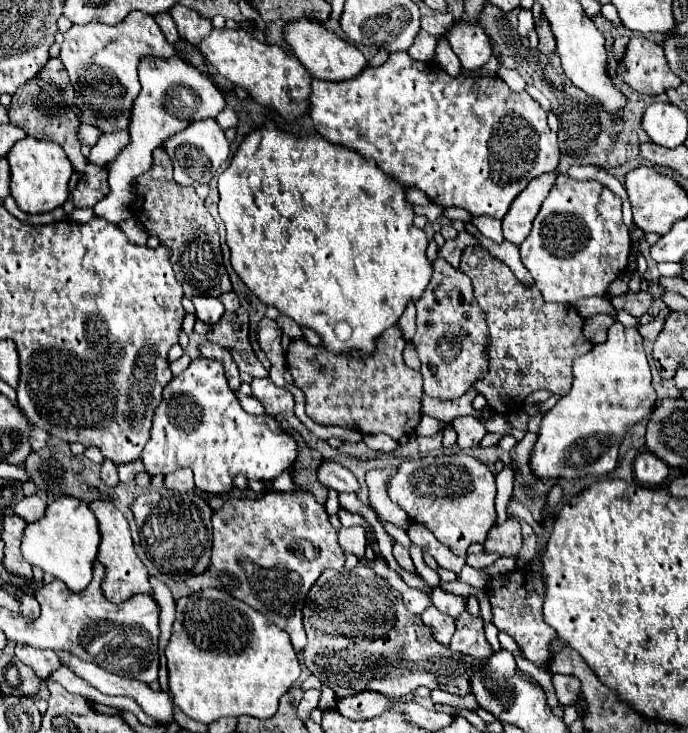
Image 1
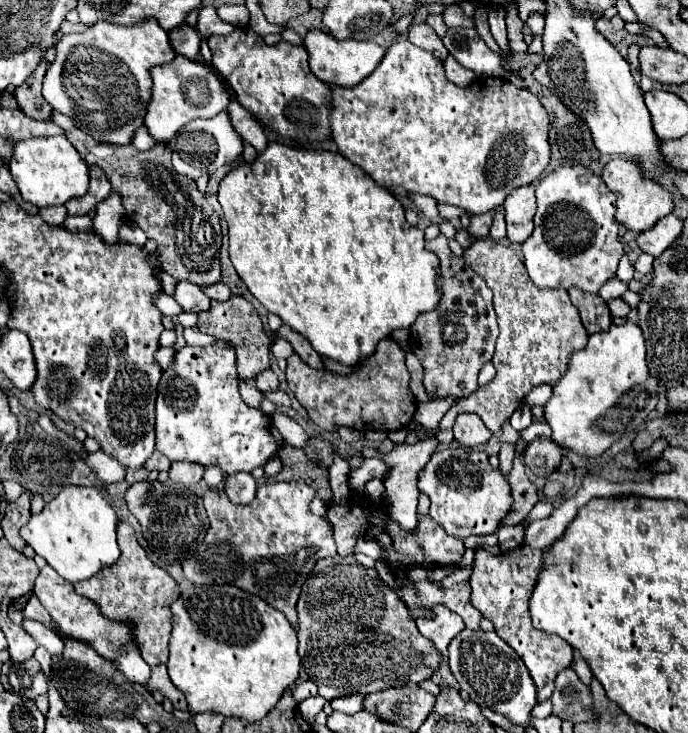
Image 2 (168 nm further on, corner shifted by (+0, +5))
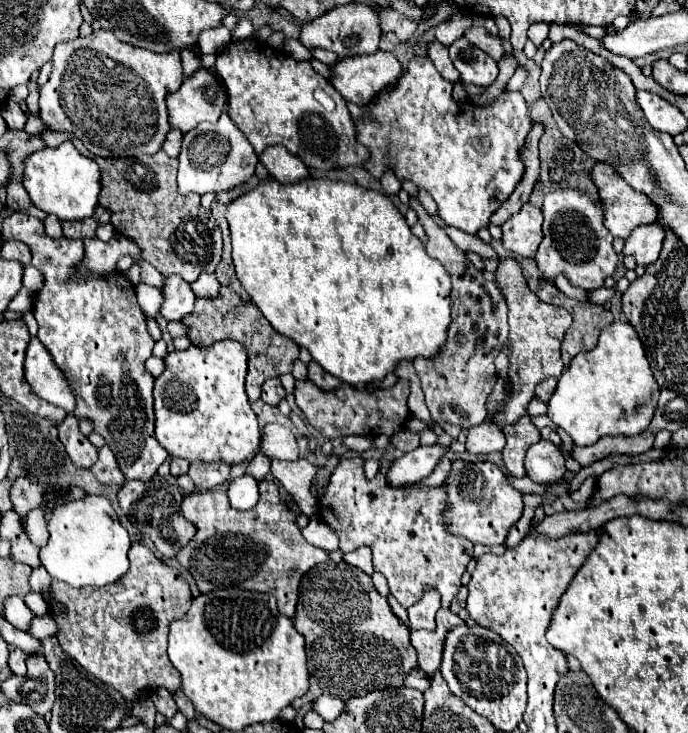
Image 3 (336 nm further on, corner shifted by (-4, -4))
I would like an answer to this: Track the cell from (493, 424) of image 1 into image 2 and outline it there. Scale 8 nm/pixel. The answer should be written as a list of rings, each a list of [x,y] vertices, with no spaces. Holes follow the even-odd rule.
[[[524,404],[522,407],[517,409],[511,416],[510,423],[518,432],[527,428],[532,423],[531,408]]]

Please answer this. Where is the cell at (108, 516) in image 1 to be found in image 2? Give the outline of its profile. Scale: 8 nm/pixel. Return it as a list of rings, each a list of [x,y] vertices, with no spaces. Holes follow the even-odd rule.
[[[119,520],[117,526],[117,542],[121,550],[121,558],[117,564],[101,570],[93,578],[81,580],[75,584],[75,592],[97,602],[105,616],[115,620],[133,620],[135,622],[135,638],[141,646],[141,654],[149,666],[167,662],[167,646],[171,634],[171,604],[179,598],[177,582],[157,564],[153,564],[145,550],[137,544],[135,530]]]

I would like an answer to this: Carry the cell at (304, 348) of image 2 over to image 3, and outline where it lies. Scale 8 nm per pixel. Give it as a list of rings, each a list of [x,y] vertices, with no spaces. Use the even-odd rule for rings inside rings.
[[[315,361],[309,363],[309,381],[313,381],[323,391],[331,391],[331,389],[337,389],[341,385],[341,379],[337,379],[337,377],[329,375],[327,371],[323,371],[323,367],[317,365]]]

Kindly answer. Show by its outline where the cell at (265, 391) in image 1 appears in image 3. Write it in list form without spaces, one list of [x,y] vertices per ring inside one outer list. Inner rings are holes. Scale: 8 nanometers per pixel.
[[[269,379],[263,383],[263,391],[261,391],[261,399],[269,405],[279,405],[279,401],[285,399],[285,389],[281,385],[279,379]]]

